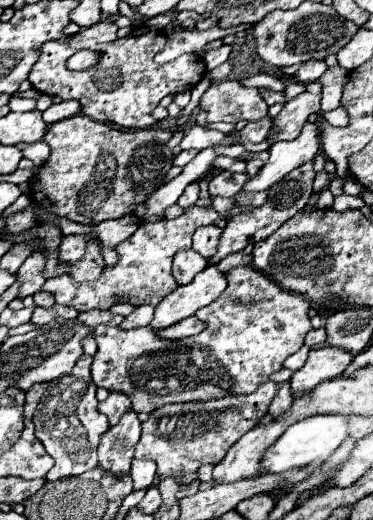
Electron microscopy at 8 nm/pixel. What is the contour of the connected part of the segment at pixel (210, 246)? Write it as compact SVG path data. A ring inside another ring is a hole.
M201 227L195 231L193 249L201 253L205 259L209 259L217 251L217 241L221 237L221 227Z

